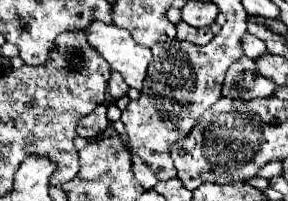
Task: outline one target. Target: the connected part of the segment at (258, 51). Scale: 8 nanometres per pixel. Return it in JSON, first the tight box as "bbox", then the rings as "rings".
{"bbox":[242,33,266,59],"rings":[[[246,33],[242,37],[242,49],[244,49],[244,55],[250,57],[250,59],[258,59],[258,55],[264,55],[266,53],[266,45],[262,39]]]}

